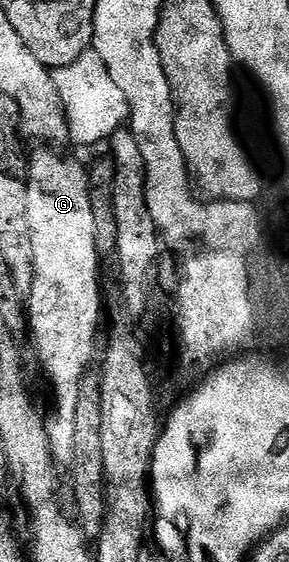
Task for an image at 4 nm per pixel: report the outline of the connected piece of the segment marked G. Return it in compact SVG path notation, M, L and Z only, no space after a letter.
M57 149L32 152L27 163L27 217L31 221L31 246L35 248L35 281L27 297L29 331L37 338L37 355L45 366L45 375L53 386L53 412L45 419L47 437L54 460L61 465L73 462L72 454L79 436L77 410L80 385L90 370L93 342L101 323L101 285L97 281L95 218L92 212L90 176L73 159L60 155Z

